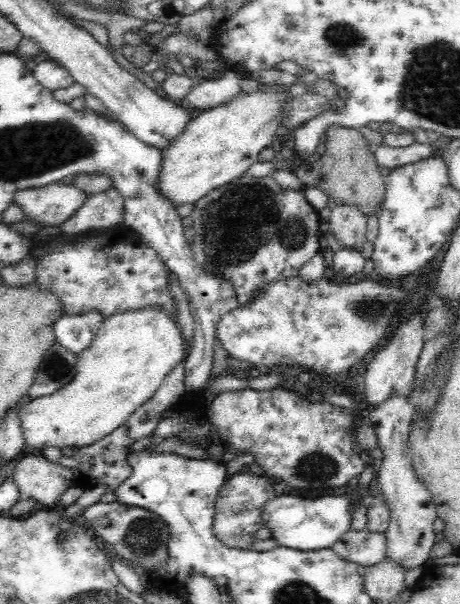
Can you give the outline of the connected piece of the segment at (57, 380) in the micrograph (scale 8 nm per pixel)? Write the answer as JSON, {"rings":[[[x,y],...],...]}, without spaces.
{"rings":[[[53,343],[43,355],[28,395],[35,399],[61,390],[75,376],[78,361],[78,354],[69,351],[60,343]]]}

